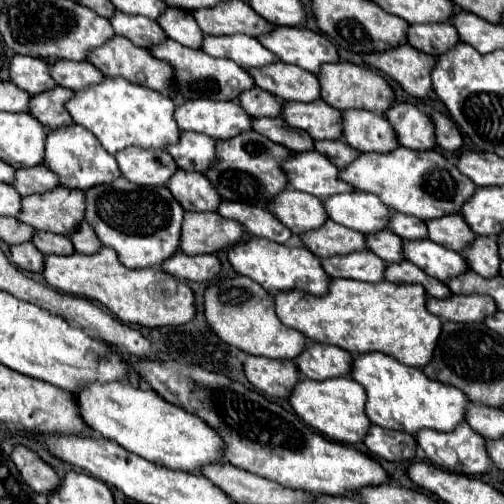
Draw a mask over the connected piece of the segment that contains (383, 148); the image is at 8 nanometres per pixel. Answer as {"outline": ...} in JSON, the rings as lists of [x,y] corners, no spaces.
{"outline":[[[342,112],[342,140],[358,152],[390,152],[398,148],[388,120],[374,112]]]}

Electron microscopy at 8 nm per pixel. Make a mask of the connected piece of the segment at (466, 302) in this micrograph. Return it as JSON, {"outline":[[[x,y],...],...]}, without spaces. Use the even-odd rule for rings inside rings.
{"outline":[[[452,294],[444,300],[428,298],[426,308],[440,320],[452,322],[480,322],[496,312],[494,300],[484,294]]]}

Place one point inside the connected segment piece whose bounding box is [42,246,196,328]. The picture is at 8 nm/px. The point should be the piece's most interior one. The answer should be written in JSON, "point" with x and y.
{"point":[149,297]}

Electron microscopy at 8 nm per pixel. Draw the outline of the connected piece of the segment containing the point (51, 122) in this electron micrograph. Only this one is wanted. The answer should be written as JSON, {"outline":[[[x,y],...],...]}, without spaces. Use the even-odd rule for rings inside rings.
{"outline":[[[50,88],[48,92],[40,92],[40,96],[32,96],[30,104],[28,104],[28,114],[34,116],[40,124],[44,124],[46,128],[62,128],[62,124],[70,124],[72,118],[64,108],[64,102],[68,98],[72,98],[72,90],[70,88]]]}

